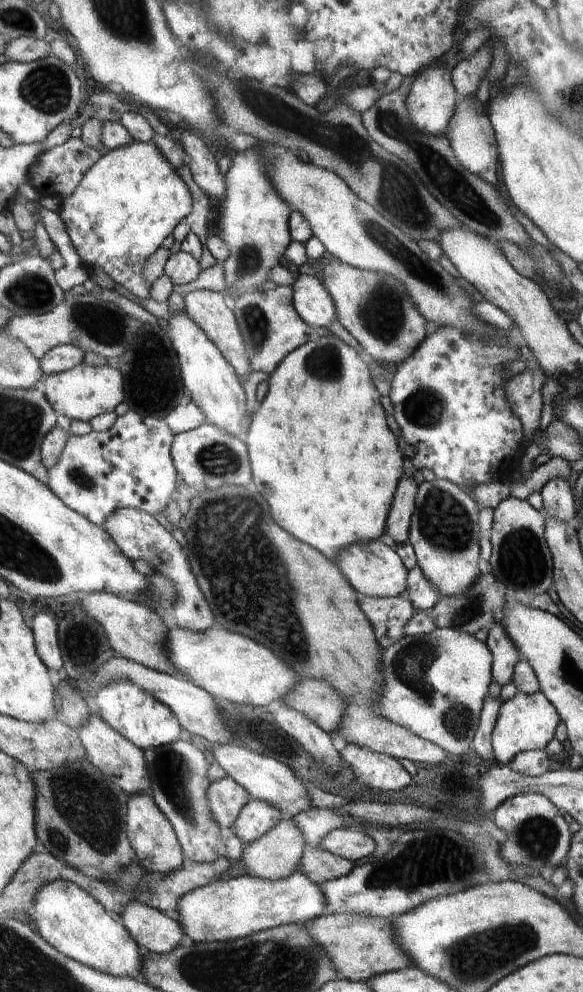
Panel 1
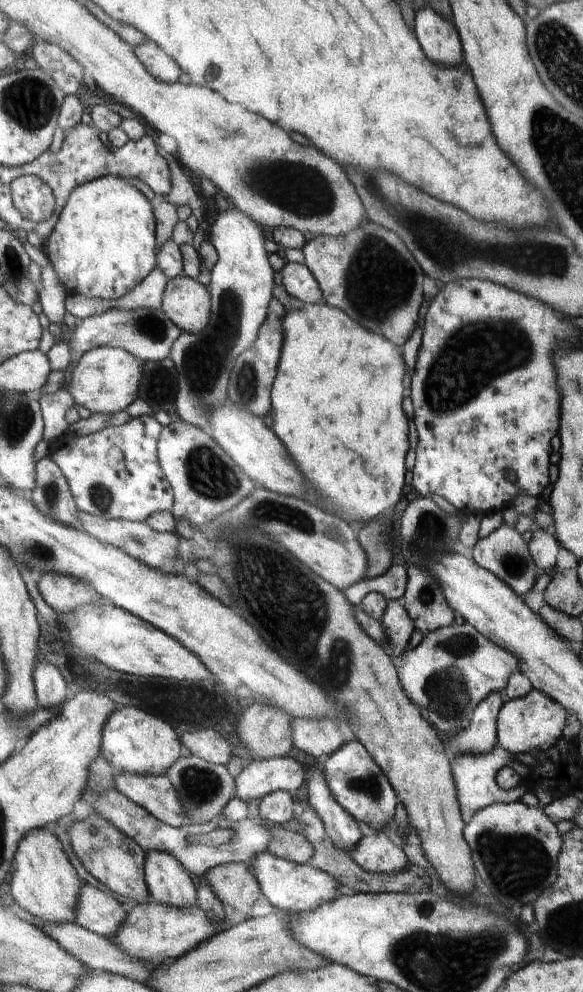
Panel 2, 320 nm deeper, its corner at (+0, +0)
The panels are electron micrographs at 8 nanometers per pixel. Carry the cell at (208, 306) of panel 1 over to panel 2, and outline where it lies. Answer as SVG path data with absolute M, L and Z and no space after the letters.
M181 275L169 280L161 310L184 334L202 333L212 318L212 308L211 294L196 279Z

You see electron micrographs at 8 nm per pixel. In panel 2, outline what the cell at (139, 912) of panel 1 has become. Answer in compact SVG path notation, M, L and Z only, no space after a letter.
M84 886L83 901L80 902L78 925L97 934L115 939L128 920L126 903L110 891L97 886Z

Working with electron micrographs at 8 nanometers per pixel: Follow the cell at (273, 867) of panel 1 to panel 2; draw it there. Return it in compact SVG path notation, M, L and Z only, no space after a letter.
M230 862L216 866L206 873L206 882L224 906L231 906L242 914L250 912L263 893L252 862Z

